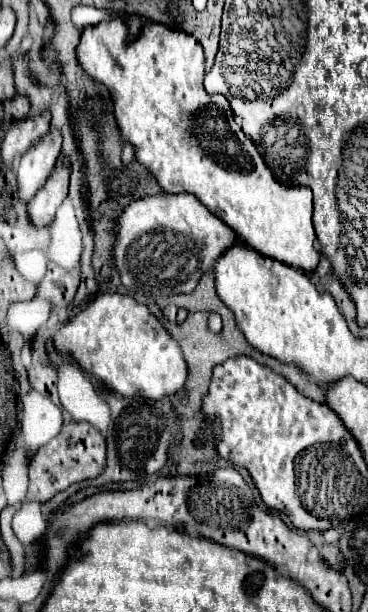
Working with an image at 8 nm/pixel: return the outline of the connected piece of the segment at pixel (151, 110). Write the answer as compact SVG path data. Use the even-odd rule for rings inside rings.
M120 20L86 28L78 46L78 62L90 78L106 84L112 92L114 114L122 140L136 148L136 160L154 172L164 192L194 194L214 216L228 224L244 244L262 252L262 256L298 268L306 274L314 272L320 260L320 250L312 226L312 192L308 186L286 186L278 182L256 150L256 144L246 138L238 124L234 124L226 98L212 96L204 90L202 44L182 30L170 30L156 22L146 22L142 36L134 42L124 44L124 38L126 26L120 24Z

